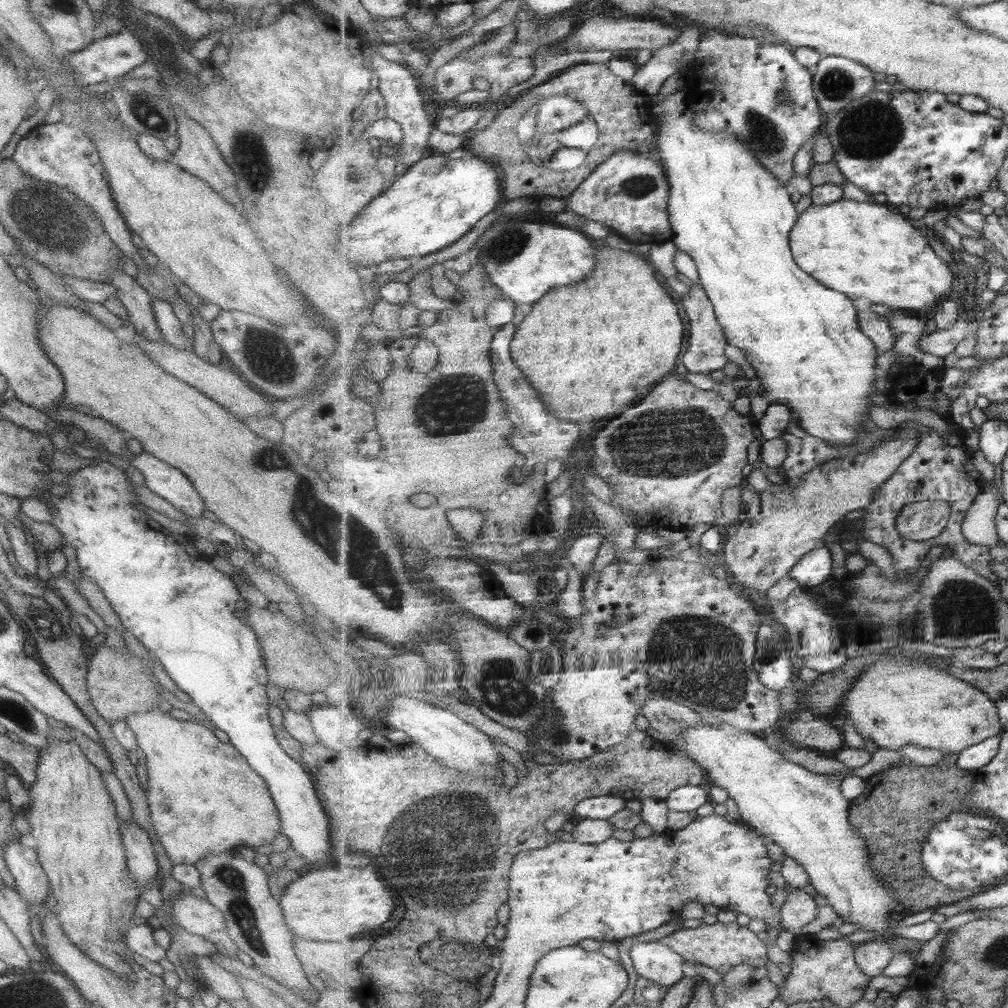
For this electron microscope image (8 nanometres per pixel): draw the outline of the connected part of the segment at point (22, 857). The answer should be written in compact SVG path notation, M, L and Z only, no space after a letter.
M9 841L2 853L4 860L15 878L14 889L26 903L42 904L51 890L35 848L23 846L20 841Z

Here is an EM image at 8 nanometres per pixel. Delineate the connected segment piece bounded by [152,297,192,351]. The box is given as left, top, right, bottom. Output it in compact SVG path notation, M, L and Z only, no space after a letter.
M154 297L152 312L156 316L156 326L160 328L165 343L180 350L192 351L192 340L186 338L171 303L163 298Z

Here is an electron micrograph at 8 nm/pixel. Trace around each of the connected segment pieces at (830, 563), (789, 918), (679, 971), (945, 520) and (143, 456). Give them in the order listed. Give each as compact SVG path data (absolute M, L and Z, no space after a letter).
M824 545L812 550L790 572L802 586L812 588L833 578L832 574L834 574L834 554Z
M792 884L786 886L789 894L781 909L783 928L792 933L802 934L804 926L816 922L820 914L820 903L815 896L808 894L804 888L794 888Z
M662 940L640 942L630 951L637 972L662 987L674 987L685 977L687 960Z
M928 500L908 504L899 516L899 529L904 537L927 541L938 538L953 516L950 502Z
M144 451L130 460L144 475L146 486L189 517L202 517L204 500L188 477L166 461Z

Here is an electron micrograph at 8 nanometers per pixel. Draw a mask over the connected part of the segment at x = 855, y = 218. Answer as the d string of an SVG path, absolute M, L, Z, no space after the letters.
M843 198L830 205L813 203L801 214L793 230L792 249L800 267L829 288L844 292L852 298L868 296L876 304L910 310L927 317L954 292L956 276L950 270L949 262L936 254L926 235L927 232L914 226L914 221L904 214L890 210L887 205Z

